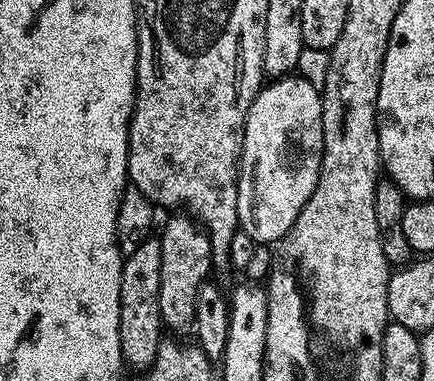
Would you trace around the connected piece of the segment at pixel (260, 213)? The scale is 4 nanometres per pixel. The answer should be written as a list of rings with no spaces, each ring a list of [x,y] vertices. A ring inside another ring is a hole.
[[[284,75],[268,80],[253,99],[243,128],[243,150],[239,156],[237,183],[237,215],[240,230],[256,243],[278,243],[297,223],[297,215],[309,203],[309,195],[317,187],[323,162],[323,98],[321,90],[309,79]]]

